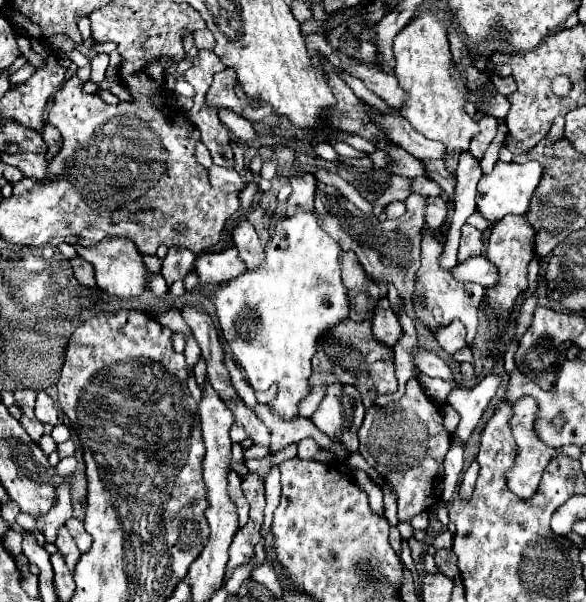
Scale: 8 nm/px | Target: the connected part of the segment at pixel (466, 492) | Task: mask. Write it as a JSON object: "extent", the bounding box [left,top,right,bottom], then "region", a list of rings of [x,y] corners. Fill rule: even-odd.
{"extent":[459,460,479,500],"region":[[[475,460],[470,464],[467,471],[464,473],[460,489],[459,489],[459,495],[464,500],[469,500],[471,498],[471,495],[473,493],[473,490],[475,488],[476,480],[479,473],[479,464]]]}

